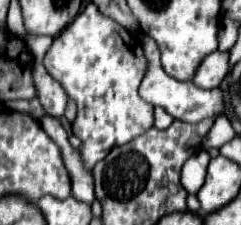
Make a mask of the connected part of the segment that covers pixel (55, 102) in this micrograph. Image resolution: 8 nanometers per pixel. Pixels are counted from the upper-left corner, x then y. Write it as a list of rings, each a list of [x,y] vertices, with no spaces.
[[[42,64],[34,66],[34,84],[38,90],[38,100],[42,102],[44,110],[50,116],[56,116],[56,118],[62,116],[66,102],[68,102],[68,96],[64,92],[64,88],[58,84],[58,80],[54,80]]]

